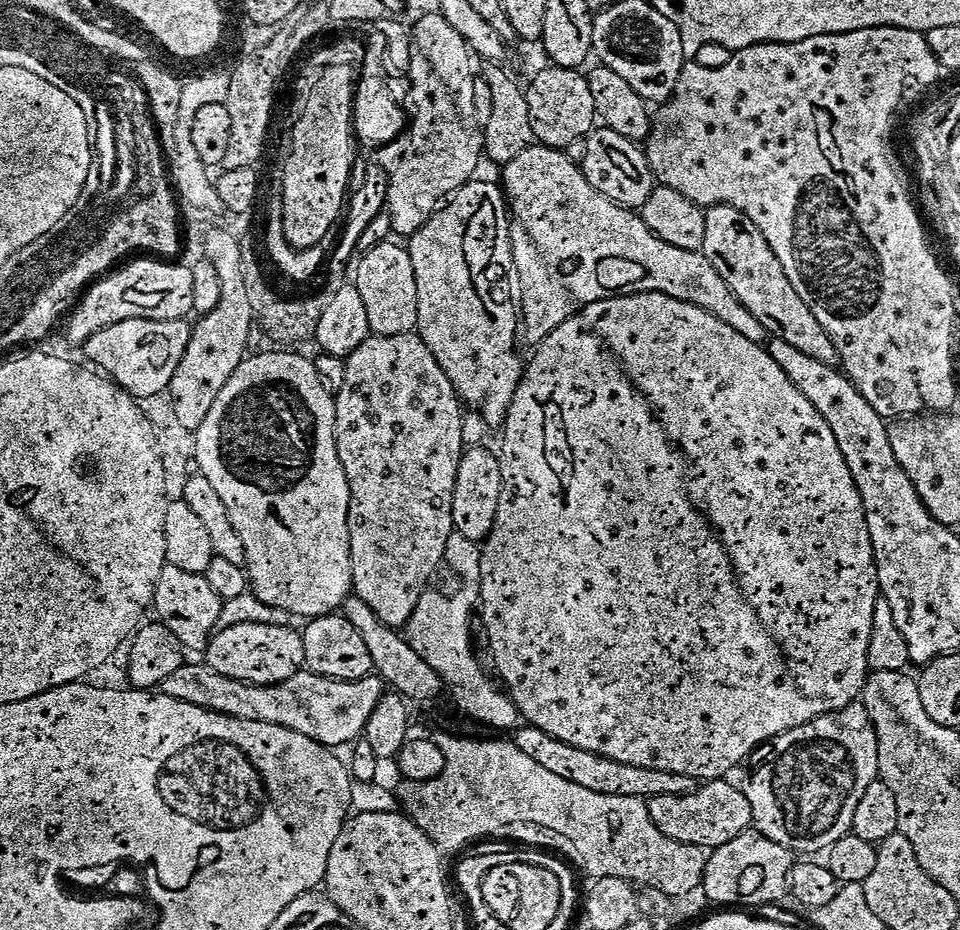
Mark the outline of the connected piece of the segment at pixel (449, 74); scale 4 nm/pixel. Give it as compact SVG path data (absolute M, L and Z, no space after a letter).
M442 15L422 17L415 21L414 27L410 32L412 65L407 75L412 78L412 104L416 107L416 117L413 120L411 117L410 120L408 149L404 152L404 161L397 166L396 173L395 170L391 173L386 207L392 219L393 233L405 238L415 236L436 215L445 201L455 196L477 175L476 167L482 161L484 150L482 128L475 120L474 88L478 73L472 69L472 49L462 38L462 34L458 34L458 30L454 30L454 26L450 26L450 22L446 22Z

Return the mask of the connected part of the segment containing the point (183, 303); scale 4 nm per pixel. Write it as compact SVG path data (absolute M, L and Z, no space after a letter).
M136 258L95 281L67 317L69 342L83 346L92 335L127 319L170 321L191 317L194 312L194 274L191 267L183 268L176 263L180 262Z

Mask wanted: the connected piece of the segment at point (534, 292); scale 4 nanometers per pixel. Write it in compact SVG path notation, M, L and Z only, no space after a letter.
M533 146L527 148L522 154L518 154L518 158L514 158L514 162L503 165L504 180L502 179L502 187L506 193L506 199L510 205L511 215L514 217L517 225L524 224L524 236L528 239L528 244L532 248L528 248L524 252L524 256L528 260L532 260L532 265L528 268L528 273L524 276L524 304L522 300L522 328L525 333L529 332L536 342L546 339L554 330L558 330L558 326L562 326L562 322L566 322L570 318L574 318L586 306L590 306L594 302L602 302L609 300L615 296L633 296L634 294L642 294L643 292L661 292L670 298L678 298L687 304L698 306L702 310L709 312L714 318L718 318L722 322L726 322L726 326L730 326L734 330L738 330L738 334L742 334L742 338L750 338L750 342L764 346L769 343L770 335L766 326L762 326L754 318L754 314L750 312L733 294L730 286L723 281L722 275L718 274L718 270L711 265L703 252L691 252L690 250L678 250L678 246L670 246L666 242L662 242L654 233L646 226L646 222L635 211L629 210L619 204L608 200L602 194L598 194L598 190L594 190L594 186L590 186L590 182L586 182L584 177L584 169L579 163L576 164L559 148L546 148L543 146Z

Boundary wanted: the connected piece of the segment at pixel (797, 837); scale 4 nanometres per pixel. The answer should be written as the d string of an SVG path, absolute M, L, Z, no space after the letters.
M863 702L851 704L837 712L822 714L794 730L783 732L771 741L764 754L764 760L758 761L752 772L752 785L746 788L752 823L755 831L770 838L770 842L778 842L778 846L787 848L793 854L827 853L834 842L849 835L854 814L858 814L858 802L862 802L866 790L880 774L878 734Z

